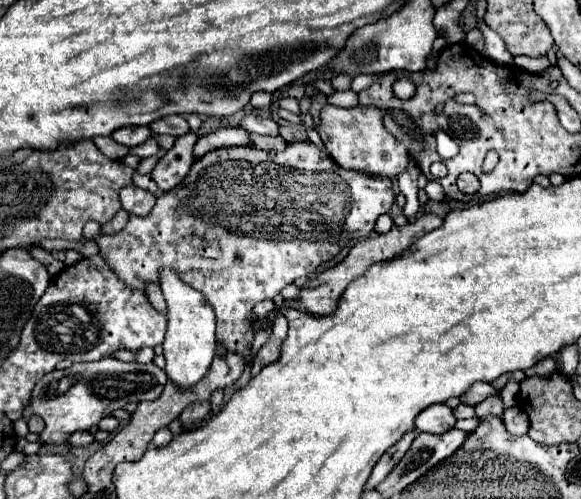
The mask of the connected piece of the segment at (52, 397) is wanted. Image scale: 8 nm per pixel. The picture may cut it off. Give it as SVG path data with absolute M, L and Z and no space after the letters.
M106 357L94 363L74 363L66 375L76 379L66 393L56 391L58 381L62 379L62 371L52 371L36 383L32 389L32 401L28 401L28 409L24 409L26 417L38 415L44 419L46 427L40 433L44 443L66 443L74 431L88 431L92 425L98 425L100 419L110 417L114 409L122 409L130 401L140 403L158 399L164 391L164 385L168 383L166 373L154 363L122 363L114 357Z

